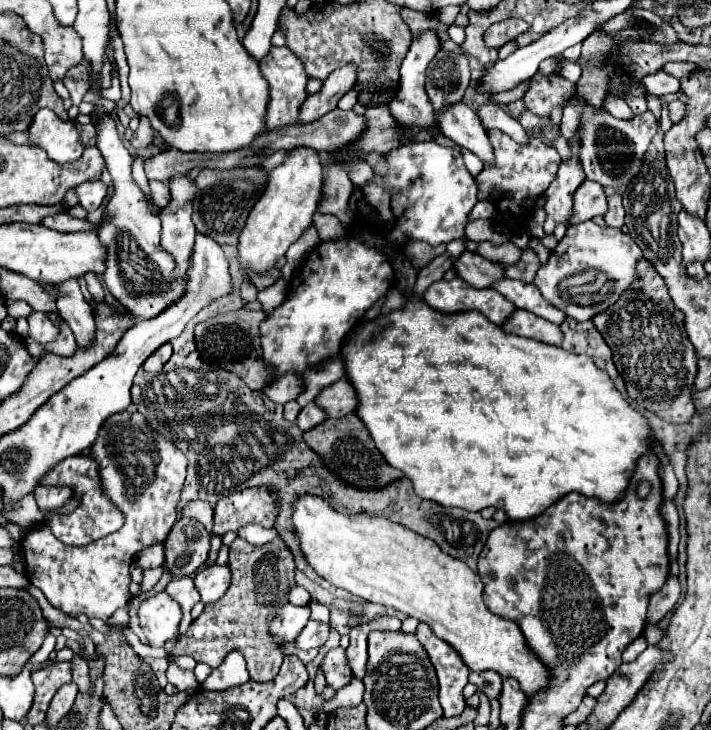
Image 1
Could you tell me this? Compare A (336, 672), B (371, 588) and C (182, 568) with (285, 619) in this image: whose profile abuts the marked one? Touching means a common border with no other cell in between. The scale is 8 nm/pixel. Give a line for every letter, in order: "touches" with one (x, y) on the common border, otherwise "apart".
A: apart
B: apart
C: apart

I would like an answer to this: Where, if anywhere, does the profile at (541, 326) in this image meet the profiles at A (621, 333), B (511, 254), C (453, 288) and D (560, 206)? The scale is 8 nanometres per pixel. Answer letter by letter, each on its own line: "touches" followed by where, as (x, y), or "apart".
A: apart
B: apart
C: touches (509, 317)
D: apart

